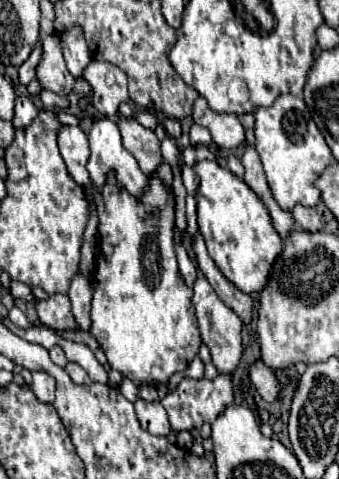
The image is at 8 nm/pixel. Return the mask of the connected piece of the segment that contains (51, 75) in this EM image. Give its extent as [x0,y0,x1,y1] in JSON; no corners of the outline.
[36,36,90,108]

